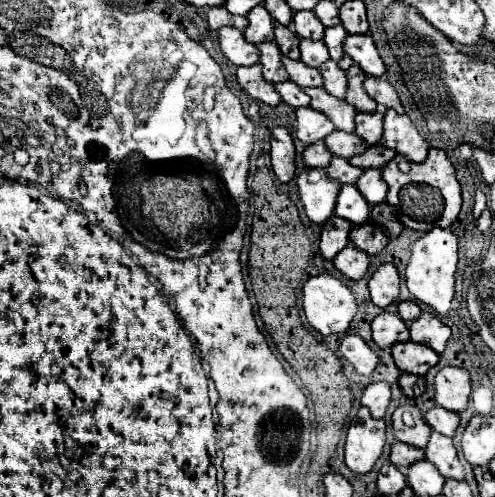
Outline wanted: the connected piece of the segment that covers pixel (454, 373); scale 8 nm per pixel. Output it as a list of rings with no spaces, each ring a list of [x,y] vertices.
[[[444,367],[436,375],[436,403],[450,411],[466,411],[472,391],[470,373],[464,367]]]

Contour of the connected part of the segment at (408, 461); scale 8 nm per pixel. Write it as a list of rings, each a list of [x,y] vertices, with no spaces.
[[[396,441],[392,445],[392,453],[390,453],[390,461],[398,467],[410,467],[414,461],[422,461],[426,455],[424,455],[424,449],[418,449],[414,445],[408,445],[408,443],[400,443]]]

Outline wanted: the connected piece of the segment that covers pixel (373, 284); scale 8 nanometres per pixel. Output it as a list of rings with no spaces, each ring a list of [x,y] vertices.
[[[384,263],[376,269],[370,283],[370,297],[378,307],[388,307],[400,295],[400,275],[394,263]]]

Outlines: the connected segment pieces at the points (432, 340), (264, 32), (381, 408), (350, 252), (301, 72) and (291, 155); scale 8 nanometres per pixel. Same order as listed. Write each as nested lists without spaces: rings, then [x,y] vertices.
[[[422,313],[416,321],[410,323],[410,339],[432,347],[436,353],[442,353],[446,349],[450,335],[450,327],[432,313]]]
[[[256,5],[256,9],[248,13],[248,21],[250,25],[244,31],[246,41],[256,45],[262,41],[274,41],[274,21],[264,5]]]
[[[372,383],[364,389],[362,395],[362,405],[366,405],[372,413],[372,417],[382,419],[386,415],[386,409],[390,405],[390,385],[388,383]]]
[[[348,245],[338,257],[334,257],[334,267],[350,279],[362,279],[366,275],[368,265],[370,265],[368,255],[356,249],[354,245]]]
[[[282,57],[282,61],[284,61],[284,67],[288,69],[290,81],[300,85],[302,89],[306,89],[306,87],[322,87],[324,85],[324,79],[320,77],[318,69],[308,67],[302,61],[294,61],[290,57]]]
[[[286,127],[272,129],[272,167],[282,183],[288,183],[296,175],[296,145]]]

